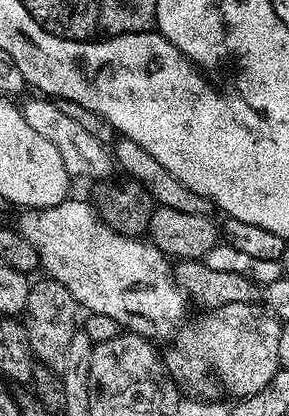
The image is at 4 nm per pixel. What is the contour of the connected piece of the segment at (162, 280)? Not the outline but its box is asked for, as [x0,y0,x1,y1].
[17,200,188,340]

